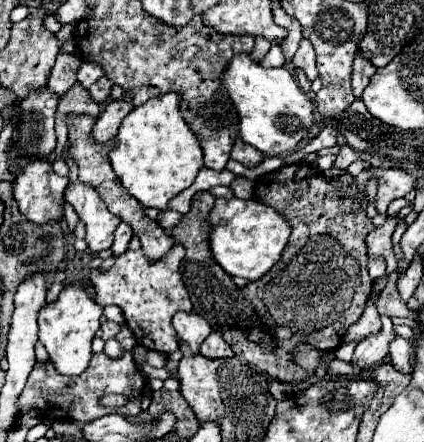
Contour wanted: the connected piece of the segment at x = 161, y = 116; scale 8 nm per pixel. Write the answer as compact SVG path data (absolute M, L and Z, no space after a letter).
M166 92L162 98L154 96L136 106L120 124L116 144L108 154L122 186L142 206L166 210L168 200L186 190L202 168L202 148L180 114L180 102L180 94Z

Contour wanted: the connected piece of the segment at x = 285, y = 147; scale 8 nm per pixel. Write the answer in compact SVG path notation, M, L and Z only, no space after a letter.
M236 54L222 72L220 86L238 112L238 136L264 156L278 156L312 140L320 130L314 122L314 104L302 94L296 78L280 68L264 68L250 54Z

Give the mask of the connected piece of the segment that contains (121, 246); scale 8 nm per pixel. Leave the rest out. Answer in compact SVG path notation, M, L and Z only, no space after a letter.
M122 222L122 224L116 228L114 244L112 244L112 248L110 248L110 250L112 250L116 256L120 256L120 254L126 250L126 246L128 246L130 238L132 238L132 228L130 228L126 222Z

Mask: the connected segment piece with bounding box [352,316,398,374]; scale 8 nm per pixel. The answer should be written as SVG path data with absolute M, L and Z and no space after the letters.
M382 316L382 328L380 328L380 332L370 334L364 340L360 340L358 346L356 346L356 350L354 350L352 362L358 364L356 374L360 374L362 370L368 370L372 366L376 366L376 362L380 362L388 354L388 346L390 346L390 342L396 336L398 334L394 332L392 320L388 316Z

